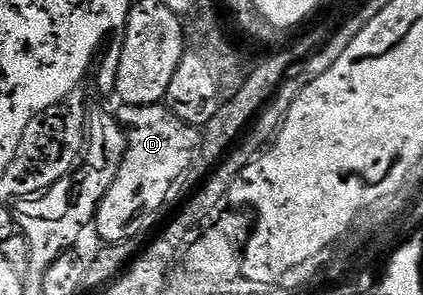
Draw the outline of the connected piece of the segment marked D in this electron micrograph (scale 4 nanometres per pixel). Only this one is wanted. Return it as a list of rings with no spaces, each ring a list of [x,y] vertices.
[[[119,105],[117,109],[117,120],[126,131],[126,151],[116,172],[116,180],[112,180],[104,200],[100,200],[94,213],[92,230],[102,237],[103,243],[137,239],[146,221],[161,206],[167,205],[168,188],[172,188],[188,164],[194,162],[200,141],[199,131],[186,122],[179,122],[178,117],[165,105]]]

